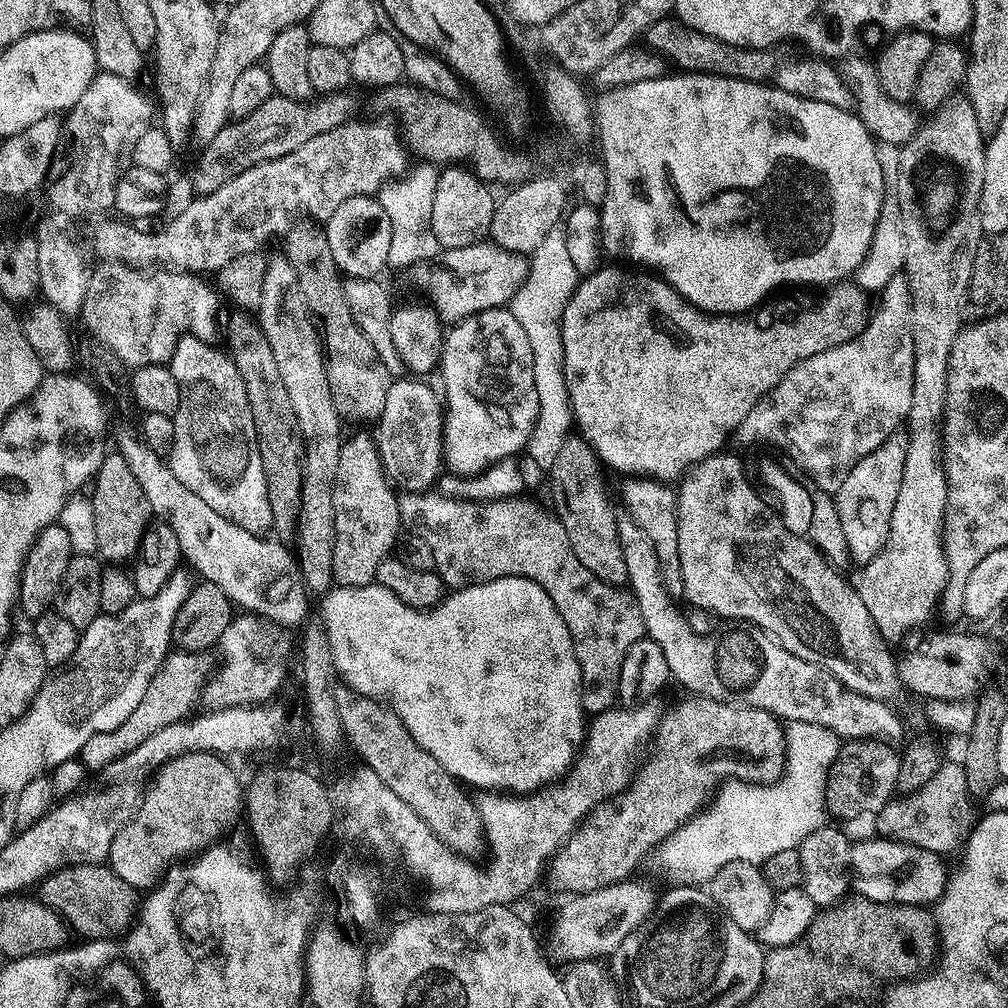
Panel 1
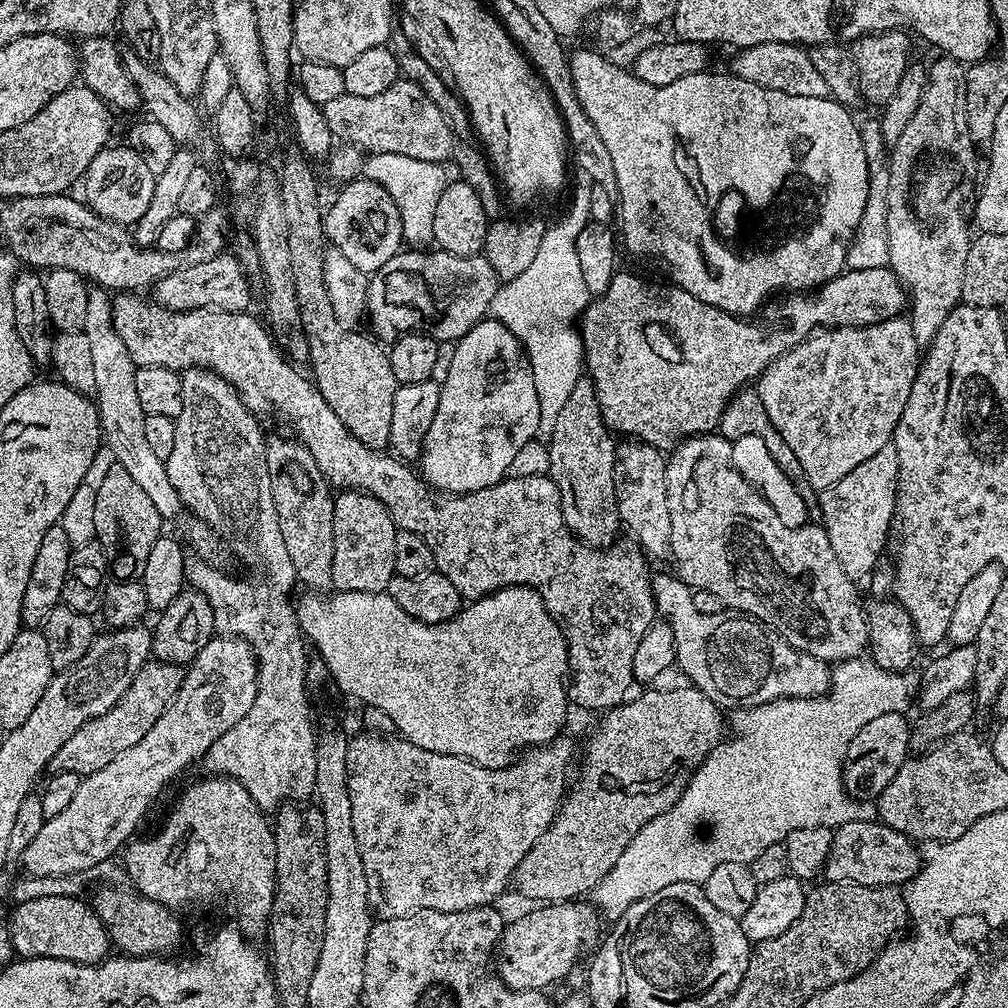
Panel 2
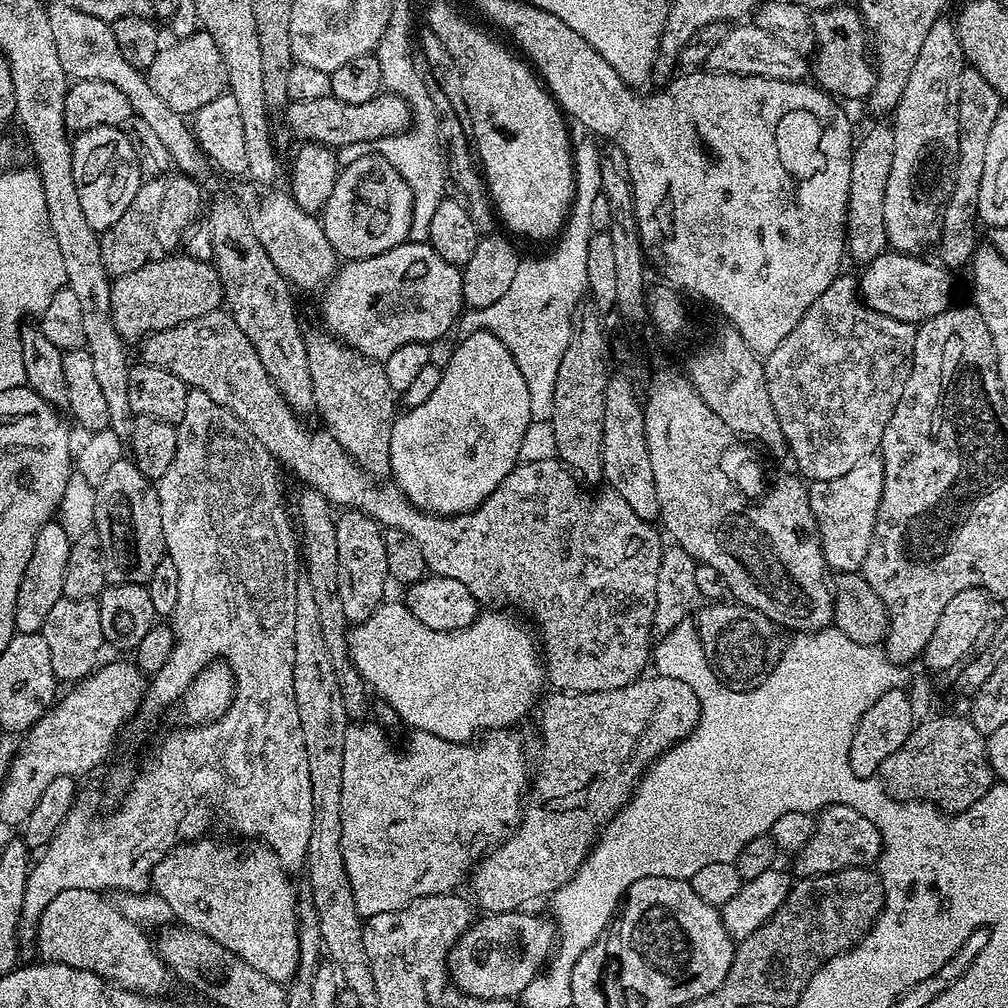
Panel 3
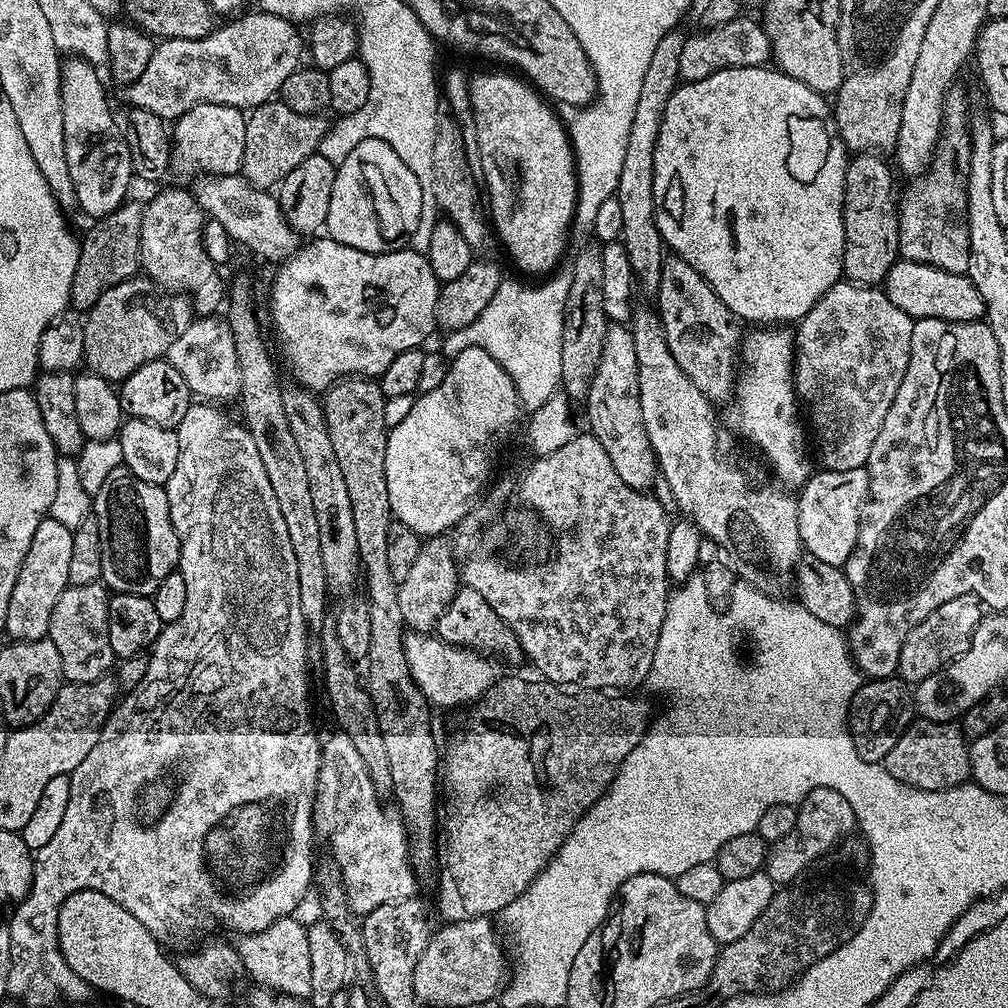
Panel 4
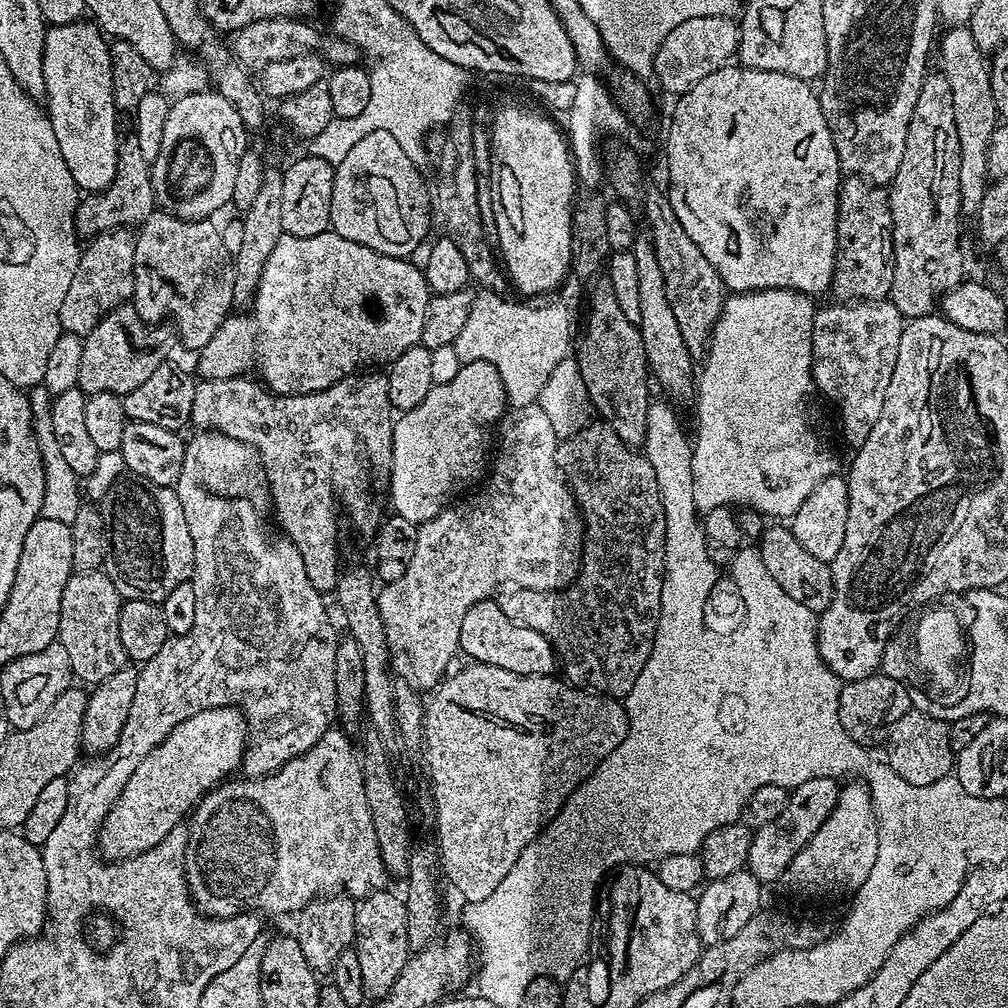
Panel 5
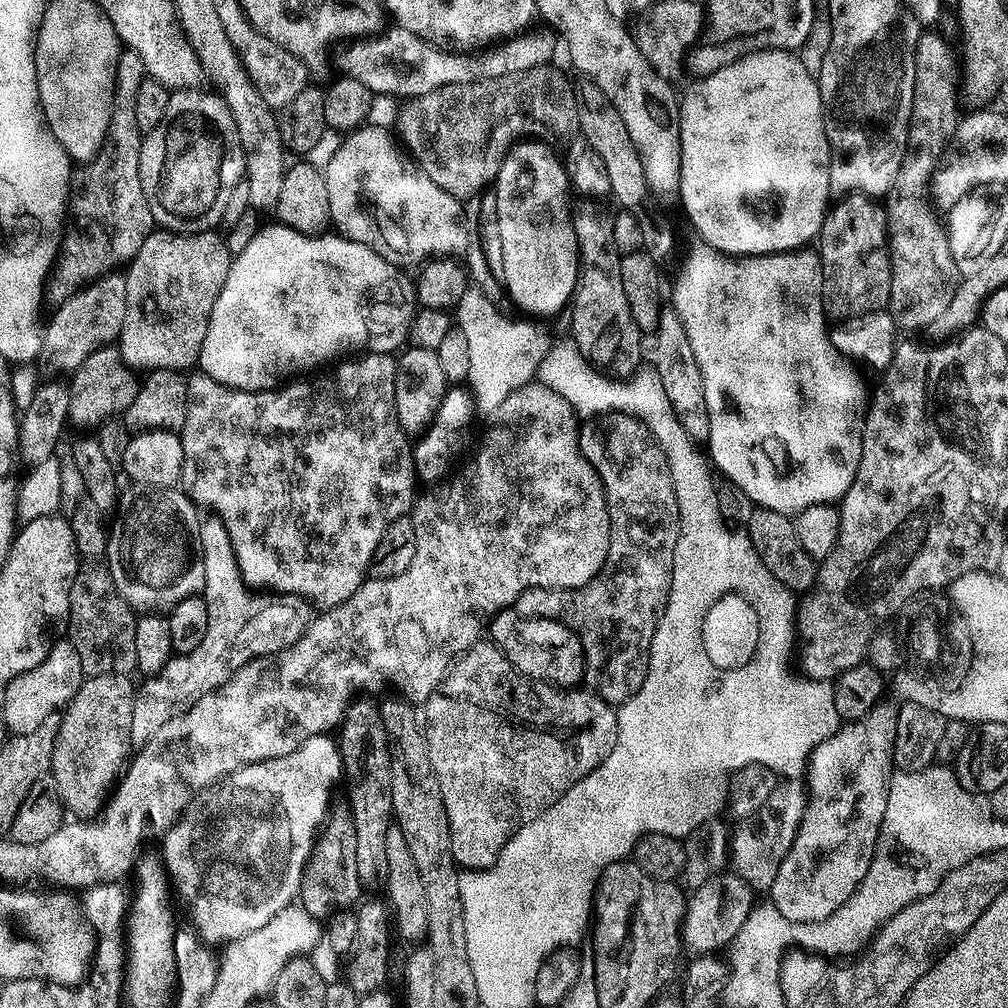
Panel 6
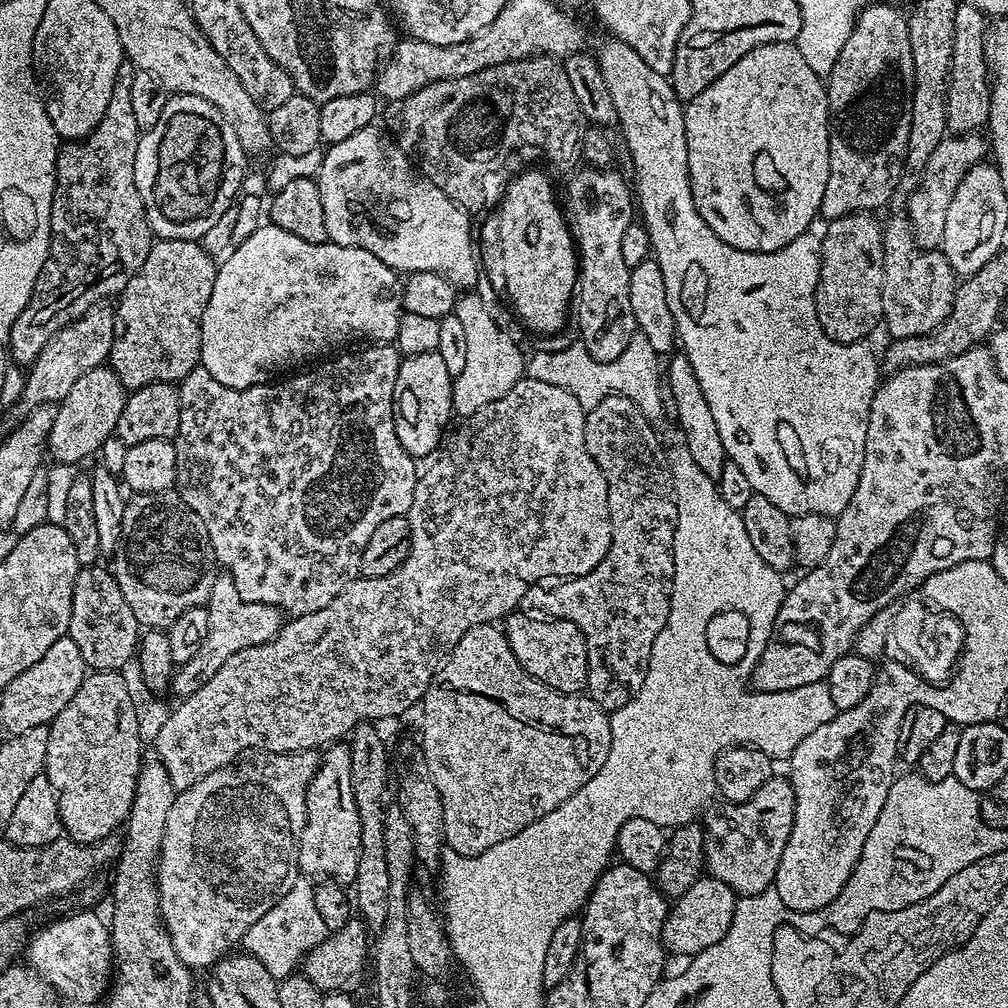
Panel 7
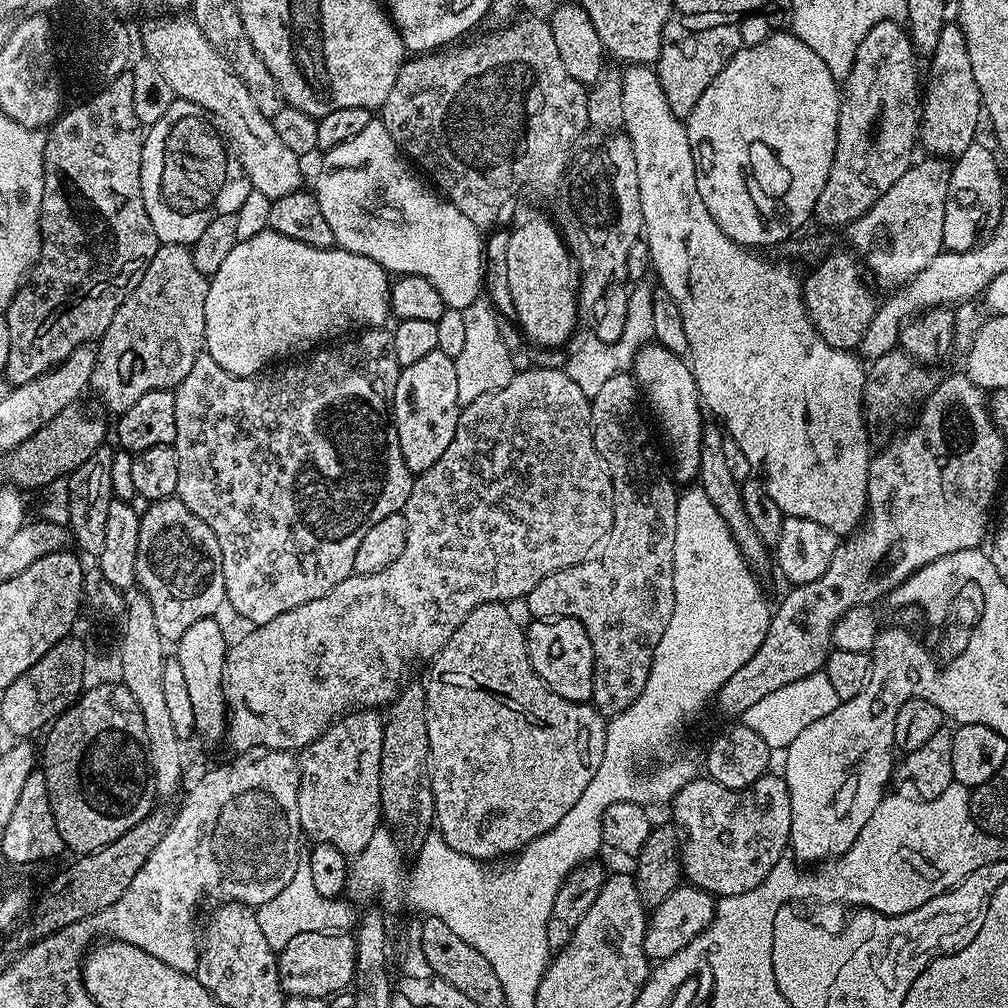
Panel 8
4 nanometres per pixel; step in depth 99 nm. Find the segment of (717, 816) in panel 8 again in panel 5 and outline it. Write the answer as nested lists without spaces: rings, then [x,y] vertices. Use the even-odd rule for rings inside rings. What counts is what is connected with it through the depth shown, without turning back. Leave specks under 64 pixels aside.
[[[830,776],[810,778],[810,782],[802,782],[789,791],[786,810],[782,810],[774,822],[766,822],[766,826],[753,831],[746,868],[755,880],[764,886],[775,884],[790,862],[794,862],[794,854],[798,854],[798,850],[810,842],[810,838],[818,832],[818,826],[822,826],[830,810],[834,810],[839,793],[837,781]]]

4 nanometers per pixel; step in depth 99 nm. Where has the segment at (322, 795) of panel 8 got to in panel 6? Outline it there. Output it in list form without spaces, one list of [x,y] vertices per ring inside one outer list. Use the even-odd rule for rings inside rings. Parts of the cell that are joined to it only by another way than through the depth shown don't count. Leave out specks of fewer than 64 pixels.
[[[333,811],[312,845],[312,853],[304,867],[304,883],[298,893],[299,903],[312,916],[327,918],[337,910],[351,909],[361,899],[360,889],[362,883],[355,861],[355,826],[347,811]]]

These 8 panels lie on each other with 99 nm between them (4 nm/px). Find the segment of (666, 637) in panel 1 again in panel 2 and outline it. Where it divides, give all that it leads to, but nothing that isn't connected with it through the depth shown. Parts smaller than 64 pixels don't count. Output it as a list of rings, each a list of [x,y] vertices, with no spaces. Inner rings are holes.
[[[671,571],[656,572],[652,577],[652,593],[656,611],[668,621],[674,632],[674,650],[678,668],[688,675],[687,683],[697,688],[706,698],[724,710],[739,710],[769,704],[775,700],[810,700],[820,698],[830,687],[830,668],[825,661],[814,658],[768,628],[754,616],[745,616],[742,612],[719,610],[720,612],[703,612],[696,608],[693,589],[683,580],[674,578]]]

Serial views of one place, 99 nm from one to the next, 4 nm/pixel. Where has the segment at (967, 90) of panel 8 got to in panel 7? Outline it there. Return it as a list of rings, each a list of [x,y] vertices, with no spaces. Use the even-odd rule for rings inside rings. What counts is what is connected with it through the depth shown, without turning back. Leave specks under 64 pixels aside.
[[[957,3],[954,14],[954,50],[948,67],[948,93],[946,94],[949,133],[972,134],[987,125],[992,93],[988,63],[984,57],[984,35],[988,25],[989,21],[985,13],[974,7],[972,3]]]

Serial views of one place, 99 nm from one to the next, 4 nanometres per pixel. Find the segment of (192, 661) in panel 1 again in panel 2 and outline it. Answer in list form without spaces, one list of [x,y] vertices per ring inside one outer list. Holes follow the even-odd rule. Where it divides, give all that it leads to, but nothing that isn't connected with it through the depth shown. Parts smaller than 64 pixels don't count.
[[[155,658],[149,659],[133,677],[129,688],[111,710],[86,722],[78,730],[74,730],[70,738],[66,738],[58,754],[54,754],[51,767],[56,772],[72,772],[75,776],[83,778],[114,762],[114,758],[118,758],[122,750],[130,750],[130,746],[142,742],[146,730],[150,730],[150,726],[158,722],[168,703],[178,694],[183,678],[181,665],[167,664]]]

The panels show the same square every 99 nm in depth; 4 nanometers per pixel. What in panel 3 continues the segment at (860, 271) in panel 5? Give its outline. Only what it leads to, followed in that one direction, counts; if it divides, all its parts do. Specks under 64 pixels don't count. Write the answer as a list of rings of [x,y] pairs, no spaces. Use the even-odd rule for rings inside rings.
[[[887,123],[876,124],[864,137],[855,141],[850,166],[850,194],[848,195],[848,222],[846,225],[846,252],[866,266],[874,262],[889,247],[884,219],[886,218],[886,182],[890,165],[894,163],[894,134]]]

